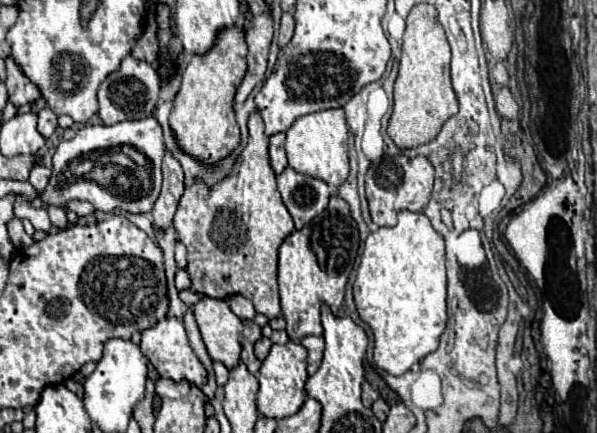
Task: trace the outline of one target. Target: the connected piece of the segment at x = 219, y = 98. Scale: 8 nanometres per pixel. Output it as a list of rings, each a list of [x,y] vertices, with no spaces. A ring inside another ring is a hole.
[[[231,26],[219,30],[215,44],[205,54],[193,54],[181,72],[181,88],[175,96],[175,108],[169,124],[179,140],[179,146],[199,160],[213,164],[227,156],[241,140],[233,112],[233,96],[247,72],[245,28]]]

